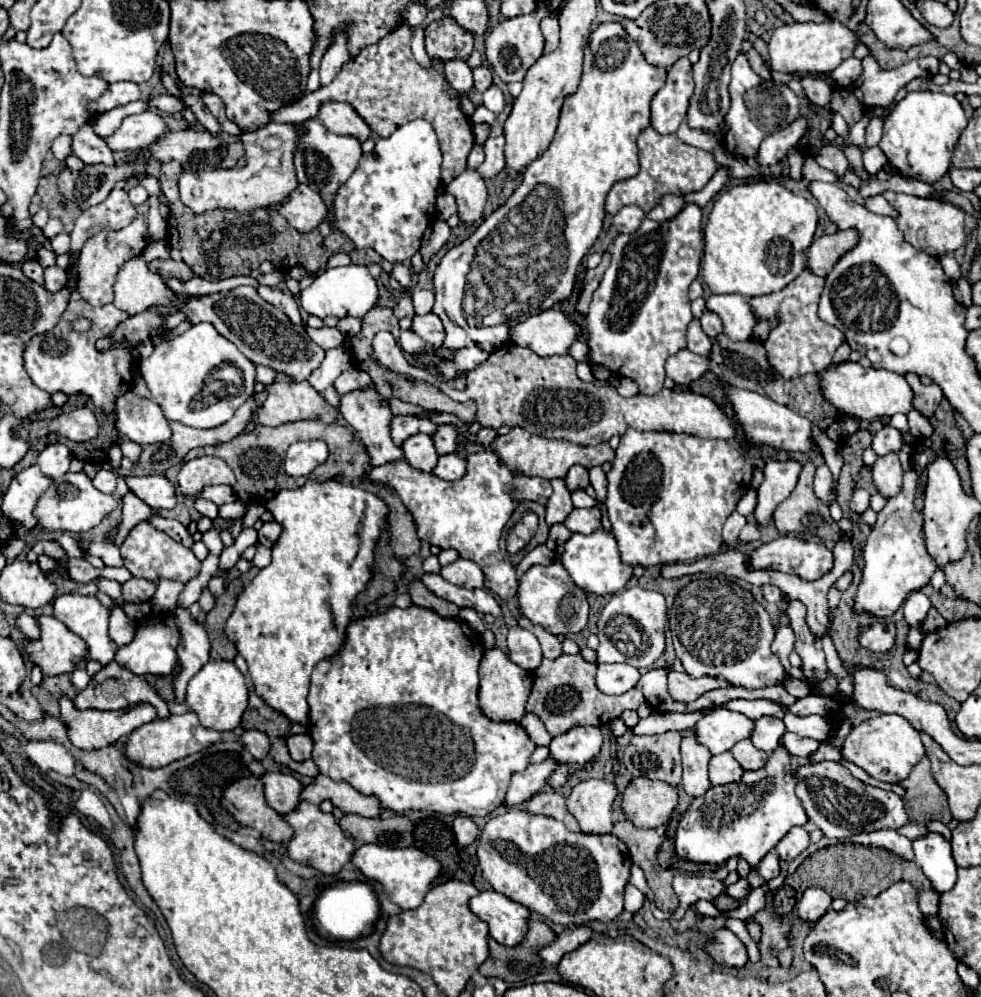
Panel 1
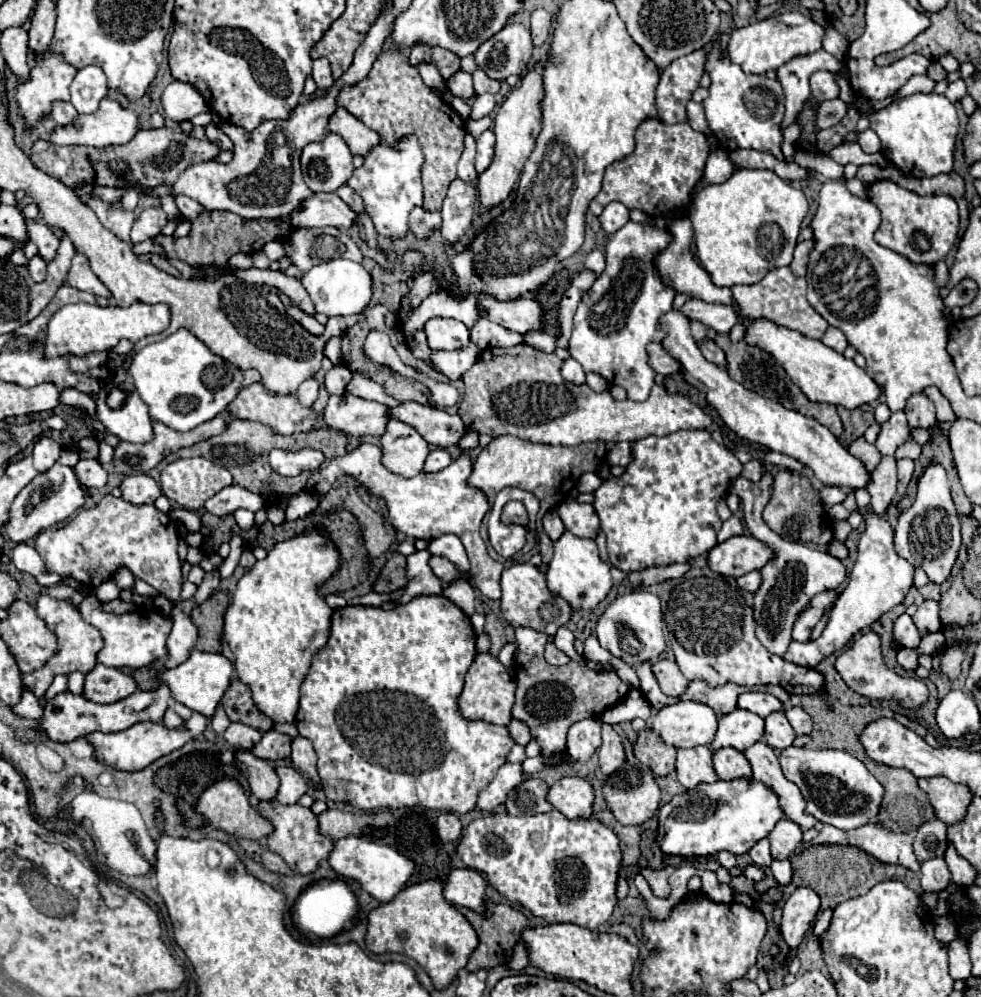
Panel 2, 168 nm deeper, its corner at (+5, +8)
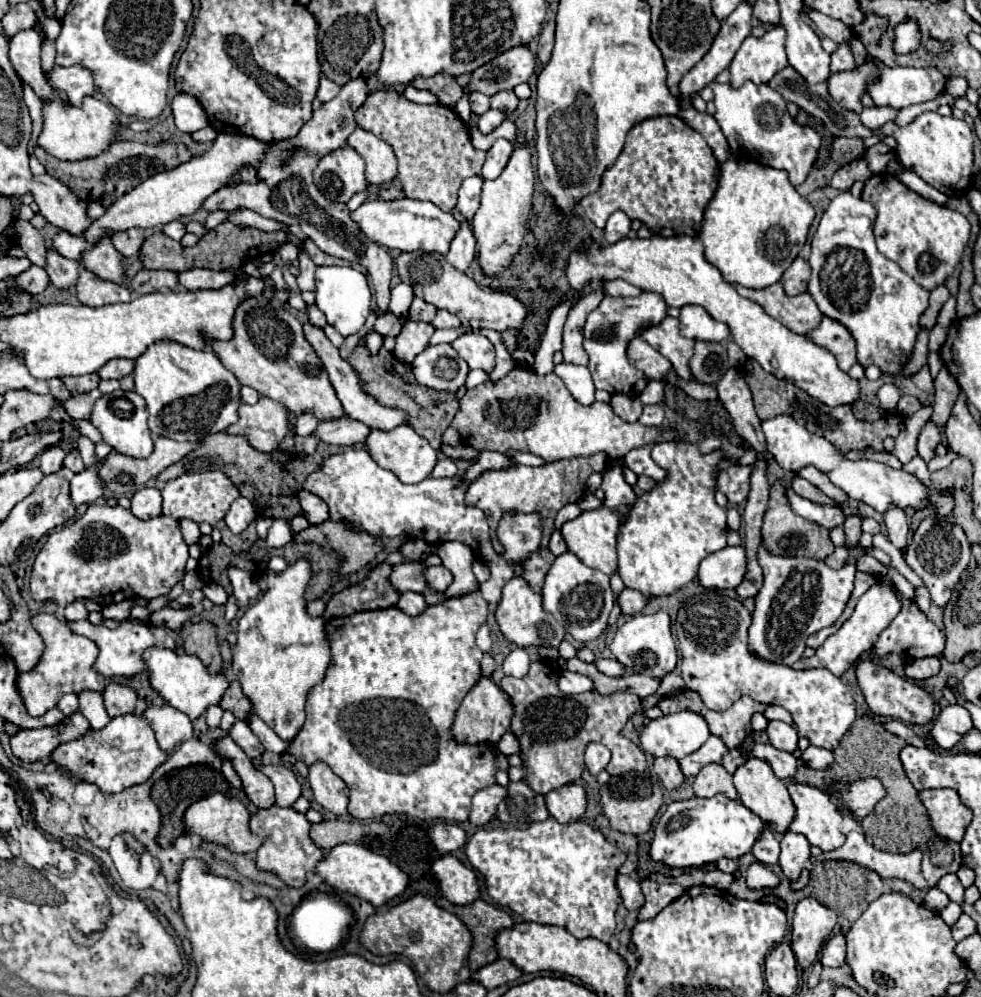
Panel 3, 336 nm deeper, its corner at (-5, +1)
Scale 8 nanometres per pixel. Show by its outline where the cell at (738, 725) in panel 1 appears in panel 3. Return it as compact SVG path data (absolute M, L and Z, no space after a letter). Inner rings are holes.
M692 711L652 719L640 731L640 749L654 757L686 757L710 737L706 721Z

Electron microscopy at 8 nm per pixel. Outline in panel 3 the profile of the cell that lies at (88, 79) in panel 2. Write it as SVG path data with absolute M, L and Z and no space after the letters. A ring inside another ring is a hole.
M54 65L50 71L44 73L48 85L56 93L64 93L72 105L80 105L84 95L94 95L98 89L92 81L92 73L88 69L74 65L74 67L60 67Z

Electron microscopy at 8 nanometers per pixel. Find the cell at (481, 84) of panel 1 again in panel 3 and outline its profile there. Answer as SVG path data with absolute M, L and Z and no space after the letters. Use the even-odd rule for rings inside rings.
M500 91L492 95L490 103L492 103L492 109L498 109L502 113L512 113L518 107L518 97L514 95L514 91Z

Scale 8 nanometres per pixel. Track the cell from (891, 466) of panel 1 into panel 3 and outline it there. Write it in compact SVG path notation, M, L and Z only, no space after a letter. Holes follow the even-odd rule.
M888 509L884 513L884 525L886 525L888 539L892 541L892 545L904 553L908 547L908 531L910 531L904 511L902 509Z

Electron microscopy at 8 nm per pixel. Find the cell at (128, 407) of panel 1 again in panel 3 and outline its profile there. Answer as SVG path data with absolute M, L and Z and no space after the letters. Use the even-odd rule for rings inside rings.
M128 391L126 397L134 403L134 413L128 419L118 417L110 409L110 395L102 395L92 409L90 421L112 449L122 455L144 459L154 449L148 429L148 411L144 409L144 399L136 391Z

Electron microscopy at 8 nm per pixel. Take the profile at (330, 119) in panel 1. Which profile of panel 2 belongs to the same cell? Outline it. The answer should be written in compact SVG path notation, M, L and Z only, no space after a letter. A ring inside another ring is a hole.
M338 106L336 112L330 116L328 130L340 134L350 146L352 154L360 156L366 156L366 150L370 150L370 146L376 146L380 142L380 136L374 130L364 126L356 116L352 116L342 106Z

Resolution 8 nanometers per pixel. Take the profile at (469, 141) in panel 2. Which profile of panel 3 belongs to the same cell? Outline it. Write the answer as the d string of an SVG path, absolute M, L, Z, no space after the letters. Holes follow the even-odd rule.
M468 177L462 181L458 191L458 203L456 211L464 215L466 219L472 219L476 209L480 207L480 193L482 193L482 179L480 177Z

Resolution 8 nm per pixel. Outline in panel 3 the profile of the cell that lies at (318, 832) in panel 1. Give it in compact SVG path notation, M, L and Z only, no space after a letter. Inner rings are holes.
M272 805L268 809L258 811L250 819L250 831L266 839L256 853L256 867L260 871L274 873L290 887L302 887L306 873L310 873L316 867L316 863L324 857L322 851L312 843L308 835L310 831L308 819L294 809L282 809Z

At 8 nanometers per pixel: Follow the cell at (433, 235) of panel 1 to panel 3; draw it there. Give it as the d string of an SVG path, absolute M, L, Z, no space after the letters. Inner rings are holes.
M382 89L370 93L356 111L358 127L386 141L398 157L398 181L410 199L432 201L444 211L456 205L456 193L466 177L478 175L486 153L472 147L468 129L454 109L444 105L418 105L408 101L400 91Z

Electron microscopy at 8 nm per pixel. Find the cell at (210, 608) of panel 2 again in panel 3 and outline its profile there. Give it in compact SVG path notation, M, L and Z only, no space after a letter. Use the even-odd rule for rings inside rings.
M190 623L180 629L180 639L184 651L188 655L196 655L208 667L210 675L218 675L222 671L222 657L212 623Z

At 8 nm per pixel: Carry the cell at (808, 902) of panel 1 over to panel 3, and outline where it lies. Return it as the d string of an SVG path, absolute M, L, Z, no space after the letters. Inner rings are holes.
M802 899L792 921L792 951L802 969L808 969L816 959L822 943L836 927L836 913L820 905L816 899Z

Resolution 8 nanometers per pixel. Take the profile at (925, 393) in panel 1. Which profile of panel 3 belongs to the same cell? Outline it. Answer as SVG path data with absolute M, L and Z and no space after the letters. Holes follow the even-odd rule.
M928 421L918 437L918 455L928 463L930 459L936 457L936 445L940 443L940 431L936 429L936 425L932 425L932 421Z

